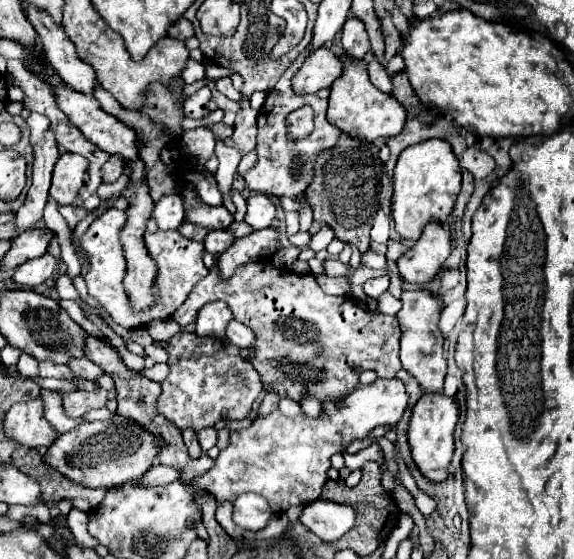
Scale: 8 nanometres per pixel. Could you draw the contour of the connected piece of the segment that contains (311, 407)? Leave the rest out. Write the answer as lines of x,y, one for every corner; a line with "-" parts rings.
305,393
300,403
301,409
310,417
318,417
322,410
322,404
316,398

